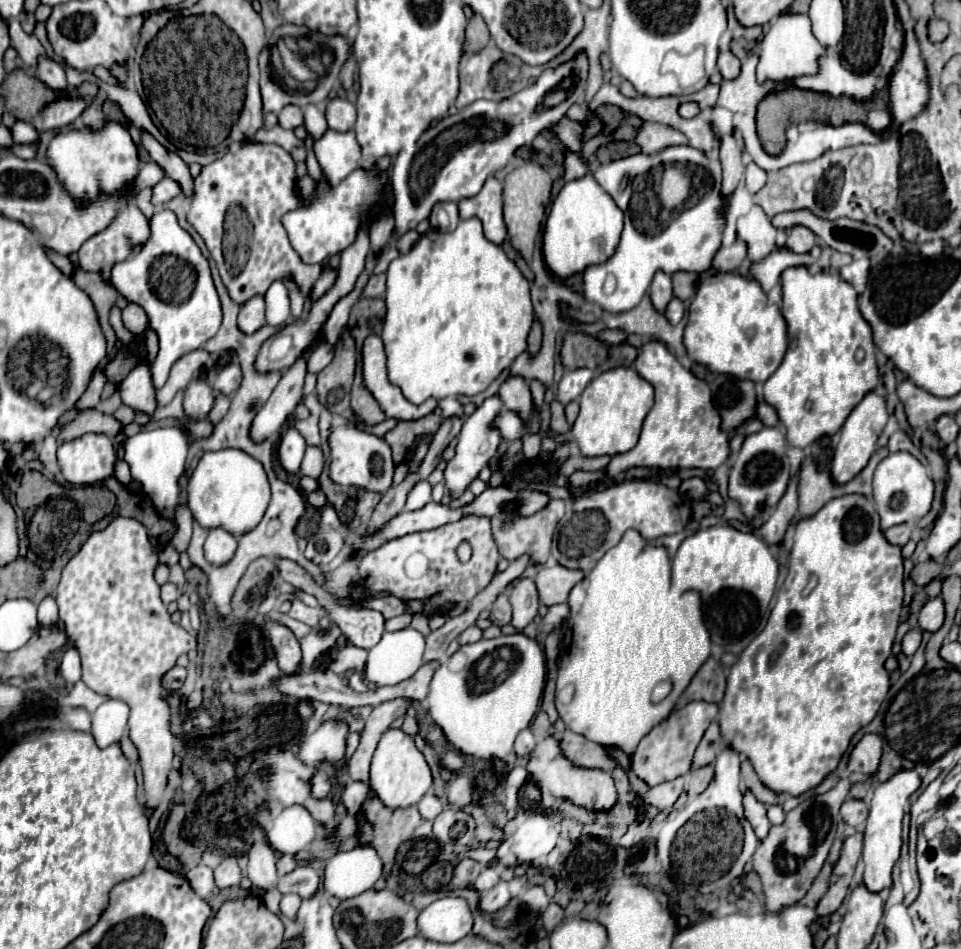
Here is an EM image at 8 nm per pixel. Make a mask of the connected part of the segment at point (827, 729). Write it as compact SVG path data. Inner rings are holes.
M842 496L824 504L812 518L796 522L784 586L776 596L766 628L730 668L726 692L718 708L722 742L742 752L768 788L798 796L818 786L836 770L850 746L850 738L872 722L890 690L884 662L890 656L900 622L902 598L900 546L892 546L884 538L872 498ZM810 576L816 576L818 584L804 596L802 590Z

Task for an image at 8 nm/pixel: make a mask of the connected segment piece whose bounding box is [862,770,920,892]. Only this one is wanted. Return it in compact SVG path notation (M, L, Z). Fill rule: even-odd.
M900 770L894 776L890 776L886 782L878 782L874 788L870 814L864 828L864 848L862 848L862 858L866 862L864 886L870 892L880 892L882 888L892 886L892 866L898 860L902 846L904 804L918 790L918 786L920 786L920 776L916 770Z

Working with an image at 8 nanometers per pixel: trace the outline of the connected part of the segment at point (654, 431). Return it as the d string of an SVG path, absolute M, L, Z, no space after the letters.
M650 340L650 342L642 344L634 364L636 364L638 374L654 386L656 402L644 420L638 444L624 454L612 456L608 468L606 468L606 476L614 478L614 476L626 472L628 468L638 468L638 466L642 466L642 468L700 468L700 470L714 470L714 468L722 466L724 460L728 458L728 434L720 428L720 414L712 406L708 384L704 380L696 378L690 370L686 370L674 358L674 354L658 340Z

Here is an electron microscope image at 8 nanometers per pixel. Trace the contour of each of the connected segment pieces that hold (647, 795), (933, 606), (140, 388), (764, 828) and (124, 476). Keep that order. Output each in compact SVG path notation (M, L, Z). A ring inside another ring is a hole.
M676 778L676 780L670 780L670 782L664 782L664 784L658 784L658 786L652 786L648 788L640 800L644 804L650 804L650 806L656 806L660 810L672 806L676 802L676 798L682 794L684 786L682 786L682 780Z
M940 596L930 598L918 614L918 626L926 632L936 632L944 622L944 602Z
M146 362L136 366L120 384L120 396L122 402L134 410L144 410L148 416L156 410L156 398L154 398L154 386L150 378L150 368Z
M748 790L744 792L744 816L752 824L758 838L764 838L768 834L770 822L766 818L766 806L760 804Z
M116 460L116 472L114 472L114 476L116 476L116 480L120 482L120 484L130 484L132 482L132 476L130 476L130 470L128 470L128 464L124 462L124 460Z

